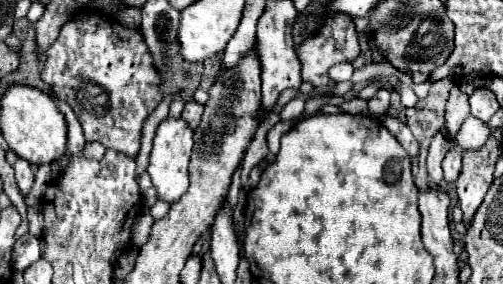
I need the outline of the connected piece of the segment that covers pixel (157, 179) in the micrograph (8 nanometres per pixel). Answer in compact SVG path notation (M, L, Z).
M174 117L164 119L156 129L148 173L152 177L152 185L156 187L160 199L166 201L166 203L178 201L188 189L188 183L190 183L188 181L188 163L190 163L190 153L192 153L192 147L194 147L192 135L194 135L192 127L186 125L186 121L174 119Z

